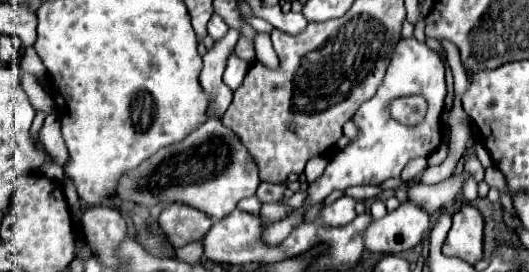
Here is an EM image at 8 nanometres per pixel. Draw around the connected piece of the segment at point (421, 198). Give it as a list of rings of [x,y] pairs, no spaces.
[[[463,172],[459,176],[450,177],[435,185],[413,184],[409,188],[409,200],[421,204],[429,214],[433,214],[455,200],[455,196],[461,192],[467,178],[469,174]]]

